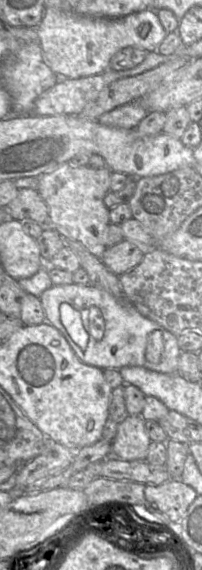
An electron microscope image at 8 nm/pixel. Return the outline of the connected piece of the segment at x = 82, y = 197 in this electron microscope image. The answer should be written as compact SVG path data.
M67 162L38 177L37 191L48 206L50 226L59 234L80 242L98 258L101 258L106 250L104 231L110 219L104 197L110 191L111 172L107 166L72 166Z

